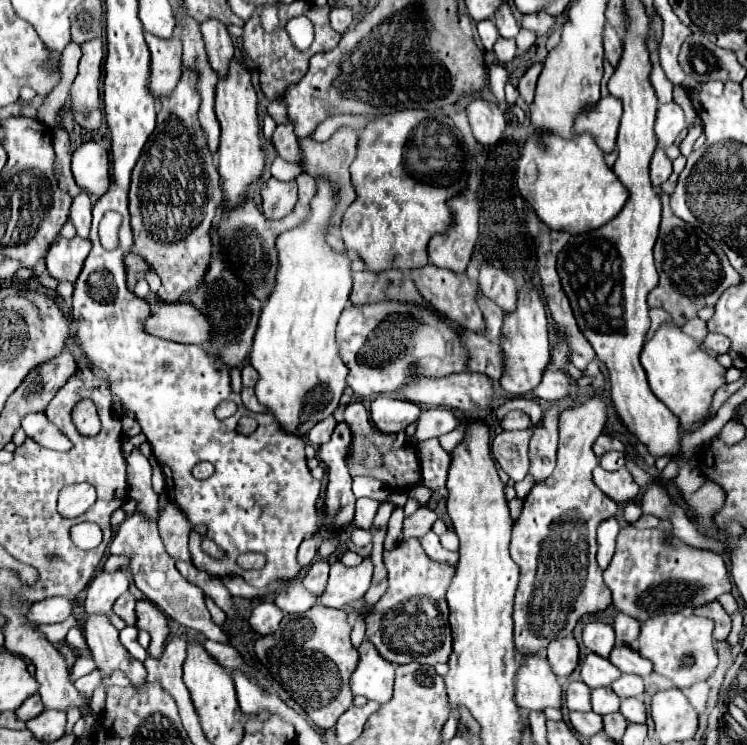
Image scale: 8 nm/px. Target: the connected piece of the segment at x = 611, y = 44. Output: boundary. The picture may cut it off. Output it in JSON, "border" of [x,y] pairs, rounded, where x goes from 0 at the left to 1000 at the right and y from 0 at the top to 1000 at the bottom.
{"border":[[[819,36],[809,39],[809,74],[819,90],[827,87],[833,74],[833,47],[830,42],[819,42]]]}

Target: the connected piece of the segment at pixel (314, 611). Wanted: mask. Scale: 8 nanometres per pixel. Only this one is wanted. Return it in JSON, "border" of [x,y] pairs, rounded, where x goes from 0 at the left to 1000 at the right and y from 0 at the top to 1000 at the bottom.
{"border":[[[423,809],[410,823],[380,826],[375,844],[348,855],[340,866],[348,890],[412,957],[420,973],[431,979],[444,979],[452,962],[469,952],[474,938],[469,928],[469,906],[477,898],[479,874],[469,863],[469,844],[463,820]]]}

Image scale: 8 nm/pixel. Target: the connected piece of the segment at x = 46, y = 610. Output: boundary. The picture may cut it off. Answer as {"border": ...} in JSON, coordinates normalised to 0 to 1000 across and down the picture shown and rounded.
{"border":[[[67,801],[51,809],[43,809],[43,836],[80,836],[96,826],[96,807],[91,801]]]}

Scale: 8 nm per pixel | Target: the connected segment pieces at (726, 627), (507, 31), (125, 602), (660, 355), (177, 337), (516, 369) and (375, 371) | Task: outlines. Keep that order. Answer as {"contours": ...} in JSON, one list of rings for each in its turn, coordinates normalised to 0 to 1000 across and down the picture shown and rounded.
{"contours":[[[[953,807],[948,812],[940,812],[932,817],[932,826],[948,828],[959,836],[956,842],[956,855],[959,858],[972,858],[977,850],[977,826],[969,820],[969,815],[961,807]]],[[[680,4],[669,7],[669,12],[661,20],[661,31],[664,31],[672,50],[691,50],[696,42],[696,34],[693,34],[691,23],[685,20],[685,12]]],[[[169,793],[163,801],[155,804],[155,809],[153,809],[153,823],[155,823],[158,828],[163,828],[163,831],[169,834],[169,839],[179,839],[179,836],[182,836],[179,812],[182,812],[182,804]]],[[[889,434],[870,458],[862,460],[857,474],[857,487],[867,501],[867,514],[873,528],[910,562],[910,573],[918,579],[932,579],[950,560],[953,533],[961,519],[969,517],[972,493],[967,493],[956,479],[937,471],[934,460],[913,447],[905,434]]],[[[214,407],[206,412],[206,423],[195,434],[198,447],[236,458],[236,460],[262,460],[273,463],[284,455],[284,439],[278,439],[278,423],[262,417],[257,407]]],[[[704,380],[696,388],[696,399],[693,399],[693,415],[683,423],[675,426],[675,436],[672,436],[672,450],[675,455],[669,455],[669,468],[675,471],[675,506],[669,506],[669,517],[677,528],[683,530],[704,530],[710,525],[715,525],[723,511],[726,511],[726,501],[731,495],[731,490],[736,487],[736,463],[734,463],[734,426],[731,426],[731,415],[728,407],[723,404],[720,393],[712,388],[710,380]]],[[[527,404],[461,412],[450,442],[450,458],[458,485],[469,493],[463,514],[482,533],[535,525],[546,511],[552,487],[560,487],[570,503],[594,506],[624,498],[627,485],[624,468],[610,444],[589,431],[584,420],[570,412]]]]}

